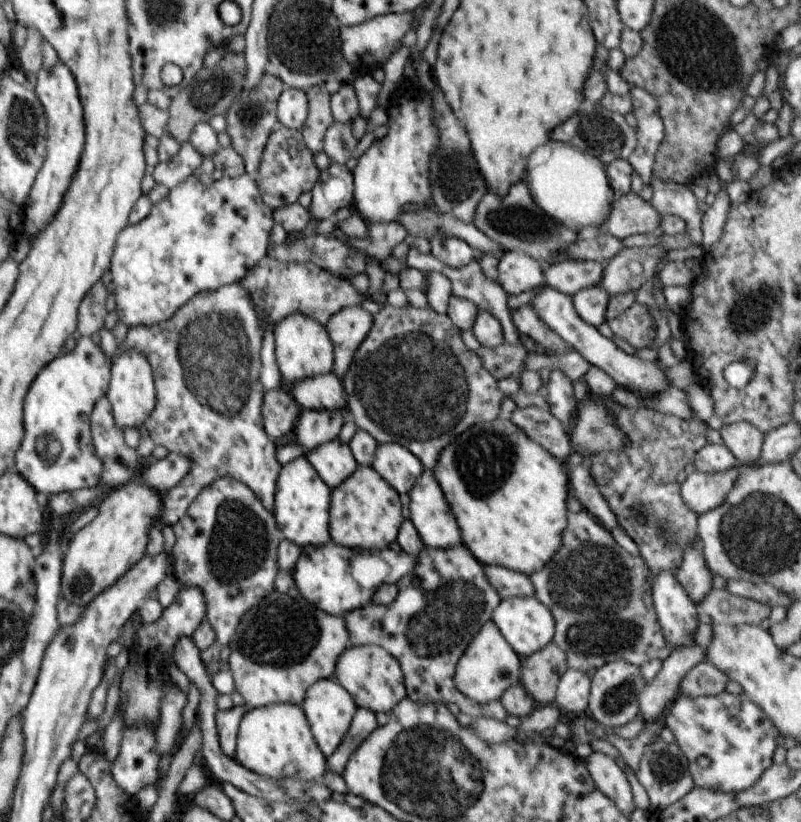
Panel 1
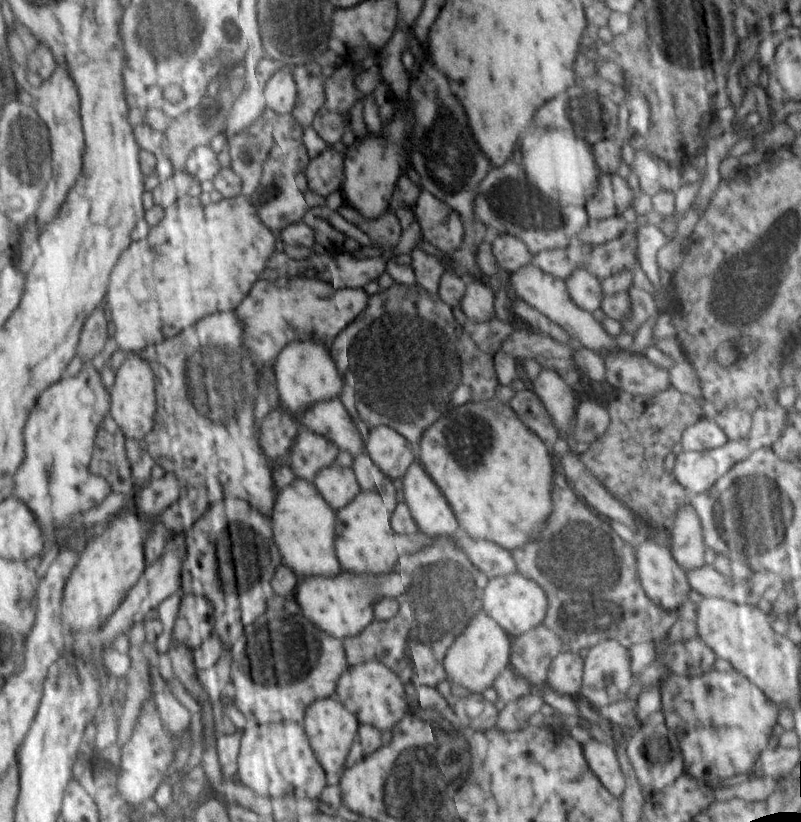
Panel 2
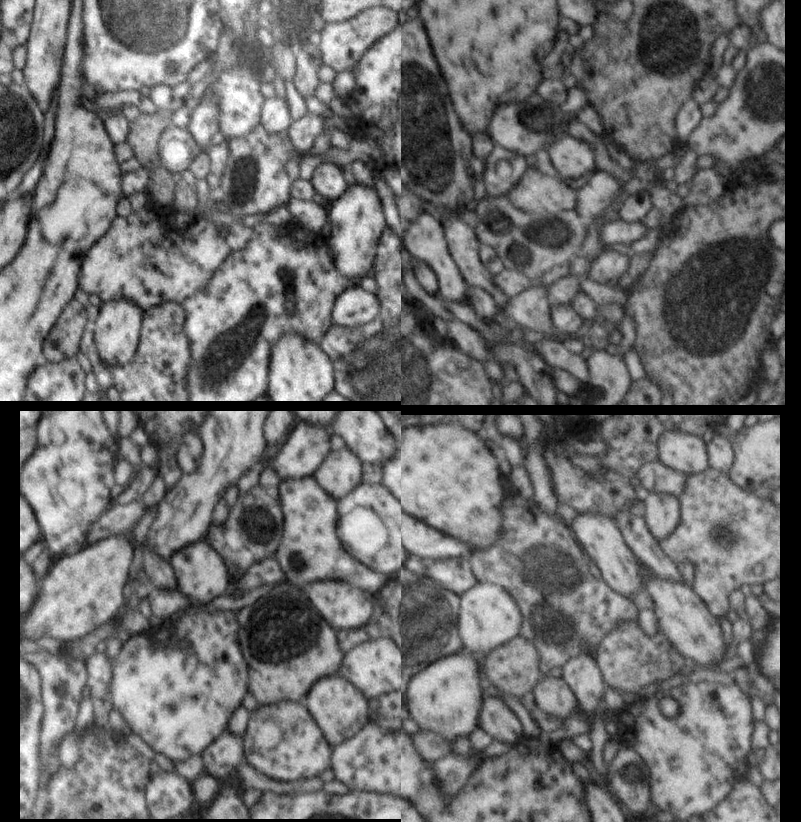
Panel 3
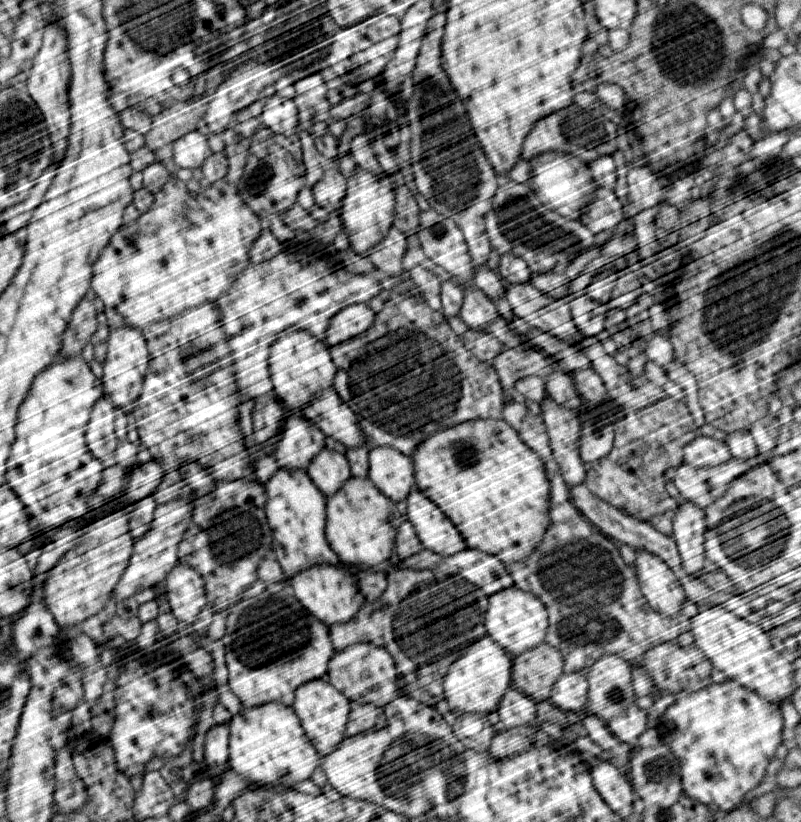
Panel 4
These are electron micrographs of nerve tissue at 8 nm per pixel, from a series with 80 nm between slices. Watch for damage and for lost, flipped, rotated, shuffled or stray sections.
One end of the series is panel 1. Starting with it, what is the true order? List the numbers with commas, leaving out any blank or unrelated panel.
1, 2, 4, 3

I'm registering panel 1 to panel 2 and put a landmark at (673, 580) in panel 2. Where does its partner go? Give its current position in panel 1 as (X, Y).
(678, 598)

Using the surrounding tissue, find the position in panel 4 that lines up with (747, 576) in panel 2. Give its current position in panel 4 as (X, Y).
(752, 594)

